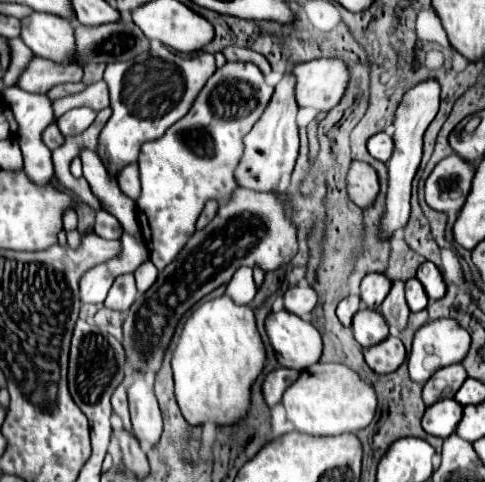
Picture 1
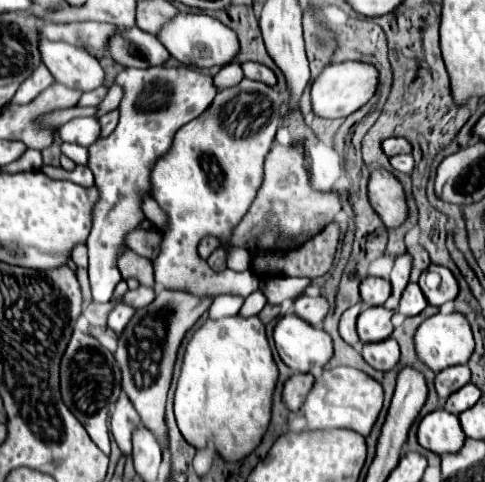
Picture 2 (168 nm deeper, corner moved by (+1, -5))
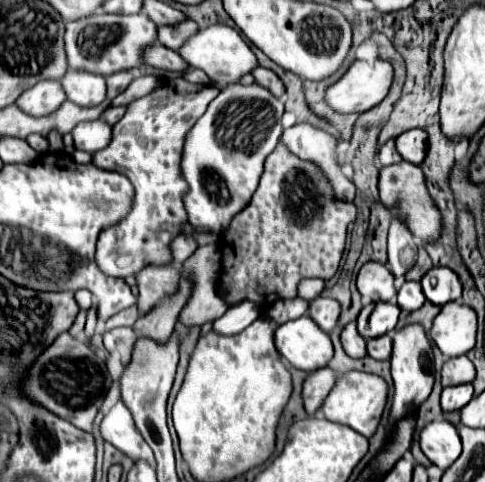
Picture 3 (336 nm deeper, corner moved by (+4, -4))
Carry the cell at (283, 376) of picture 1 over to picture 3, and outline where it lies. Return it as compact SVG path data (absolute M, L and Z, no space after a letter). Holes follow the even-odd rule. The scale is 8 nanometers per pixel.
M321 368L315 370L313 374L309 374L303 382L303 406L307 410L307 414L317 412L317 408L321 406L323 398L329 394L329 390L335 384L335 372L331 368Z

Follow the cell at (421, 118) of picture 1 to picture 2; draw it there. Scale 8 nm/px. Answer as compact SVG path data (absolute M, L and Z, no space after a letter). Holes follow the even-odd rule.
M394 155L394 157L390 157L390 165L396 171L410 173L414 169L414 159L412 159L412 155Z

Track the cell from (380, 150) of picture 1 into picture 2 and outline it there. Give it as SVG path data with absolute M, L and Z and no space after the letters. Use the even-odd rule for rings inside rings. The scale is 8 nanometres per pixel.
M392 137L392 139L386 139L382 143L382 149L384 149L384 153L388 157L392 157L392 155L398 155L398 153L410 153L412 151L412 145L404 137Z

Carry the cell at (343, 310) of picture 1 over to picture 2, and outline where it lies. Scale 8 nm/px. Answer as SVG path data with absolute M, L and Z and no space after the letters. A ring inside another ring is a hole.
M354 305L354 307L346 309L342 319L340 319L340 337L348 345L356 345L360 341L358 333L356 333L356 317L358 317L358 313L360 313L360 305Z

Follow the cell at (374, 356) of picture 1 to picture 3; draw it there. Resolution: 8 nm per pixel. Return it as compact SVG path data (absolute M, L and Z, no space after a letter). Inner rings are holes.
M389 334L373 338L367 342L367 354L375 360L389 360L391 358L391 344L393 344L393 340Z

